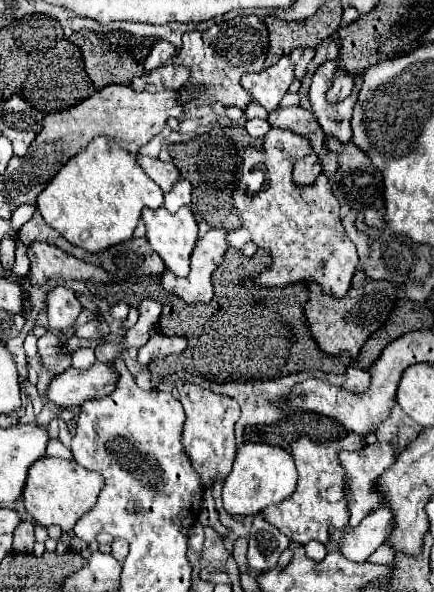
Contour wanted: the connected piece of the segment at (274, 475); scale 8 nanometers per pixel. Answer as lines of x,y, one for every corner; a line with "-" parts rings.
245,443
235,457
233,471
223,485
223,505
229,515
257,515
267,505
277,505
289,499
297,487
297,469
293,457
267,443

